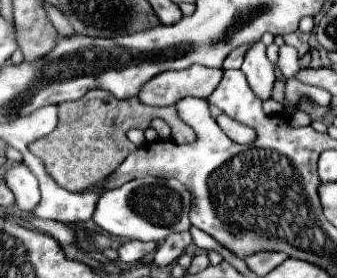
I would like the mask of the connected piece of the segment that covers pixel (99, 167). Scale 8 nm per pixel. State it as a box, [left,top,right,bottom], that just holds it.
[31,89,195,191]

